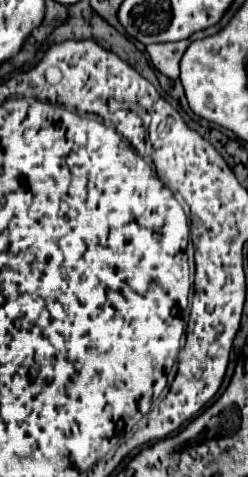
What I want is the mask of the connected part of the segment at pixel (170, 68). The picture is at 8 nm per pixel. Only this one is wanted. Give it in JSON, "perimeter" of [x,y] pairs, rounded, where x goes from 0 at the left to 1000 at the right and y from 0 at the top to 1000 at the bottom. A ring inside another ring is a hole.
{"perimeter":[[[802,71],[754,80],[746,88],[673,88],[673,92],[601,92],[593,96],[593,113],[609,134],[665,155],[690,168],[722,164],[722,126],[738,117],[738,109],[754,105],[762,88],[778,88],[786,80],[810,80]]]}

